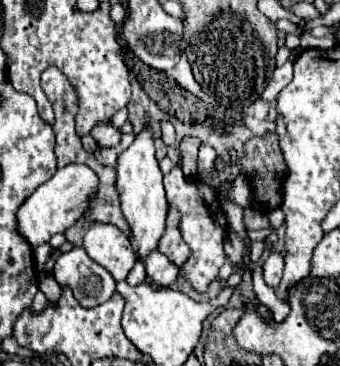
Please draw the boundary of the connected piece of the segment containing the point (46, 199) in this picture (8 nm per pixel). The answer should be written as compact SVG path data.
M65 165L61 167L49 181L39 185L33 195L19 207L17 221L19 221L19 233L27 237L31 247L39 247L41 243L47 243L55 233L65 233L69 227L73 227L89 209L91 197L97 193L99 177L93 173L87 165Z

